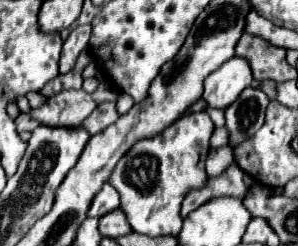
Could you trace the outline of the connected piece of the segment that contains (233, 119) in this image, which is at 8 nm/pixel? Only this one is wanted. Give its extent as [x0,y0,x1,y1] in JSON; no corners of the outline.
[226,88,268,148]

